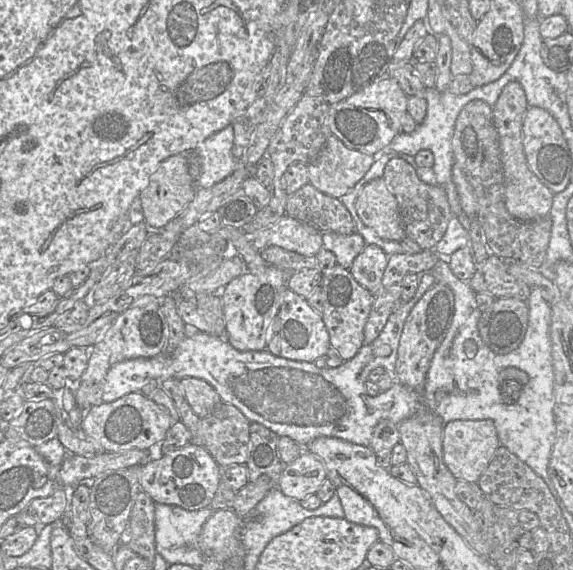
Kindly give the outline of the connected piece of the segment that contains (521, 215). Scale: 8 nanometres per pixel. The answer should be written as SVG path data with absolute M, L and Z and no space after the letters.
M516 81L506 84L492 106L493 122L500 141L506 208L512 217L520 221L532 221L549 216L554 197L554 193L531 171L526 160L522 125L528 108L523 87Z

